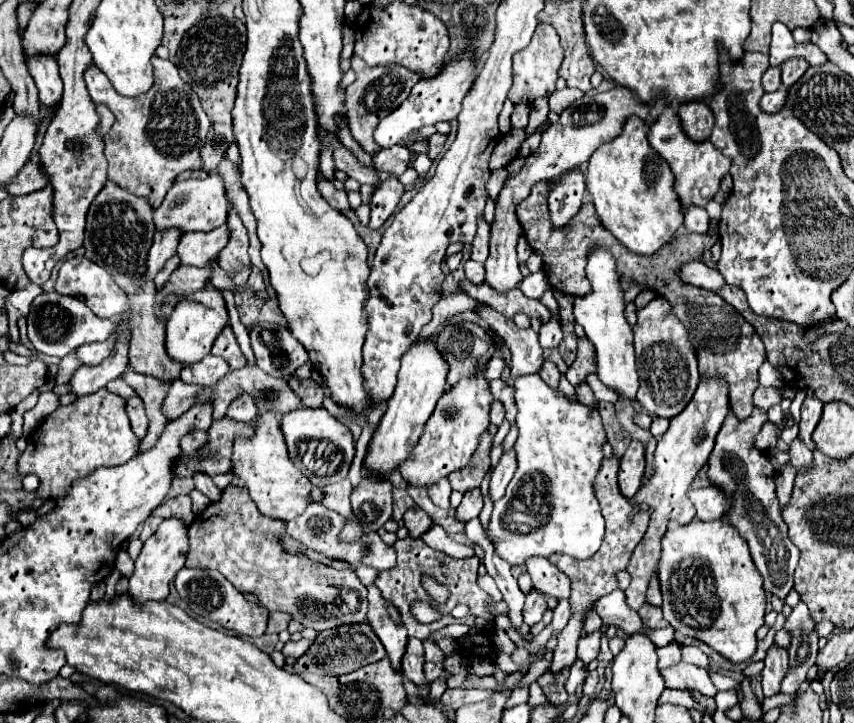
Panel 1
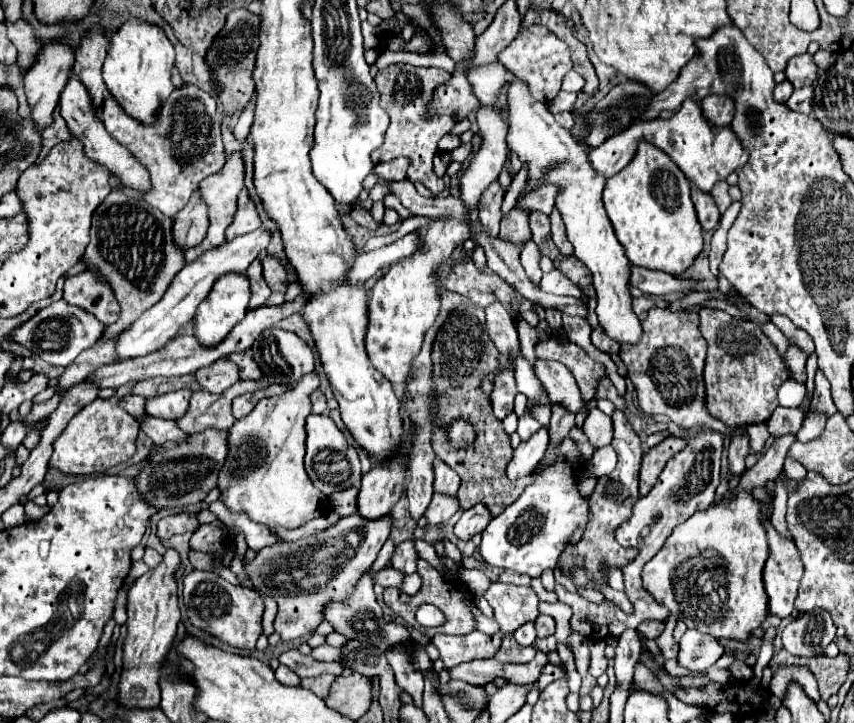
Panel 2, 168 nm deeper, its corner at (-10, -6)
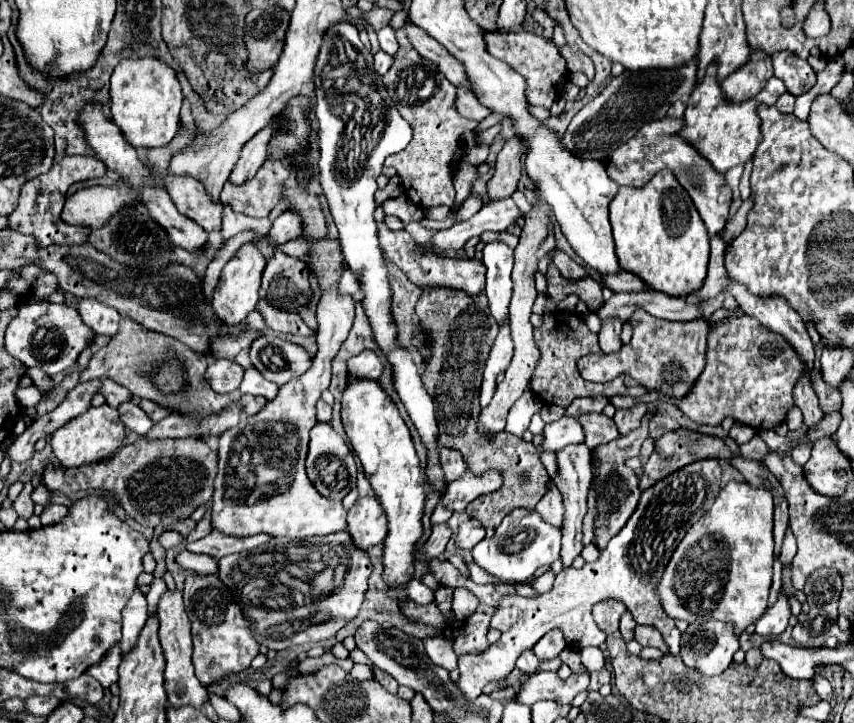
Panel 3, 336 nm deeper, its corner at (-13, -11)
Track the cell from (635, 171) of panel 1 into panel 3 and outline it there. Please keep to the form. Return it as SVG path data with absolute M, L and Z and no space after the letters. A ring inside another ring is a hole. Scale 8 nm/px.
M669 170L657 172L651 178L651 182L645 184L645 188L619 188L617 196L609 204L609 218L613 226L615 254L619 266L639 276L649 290L665 292L669 296L679 298L703 286L703 280L707 276L707 264L709 264L709 234L699 212L689 200L689 194L681 188L681 184L675 180L675 176Z

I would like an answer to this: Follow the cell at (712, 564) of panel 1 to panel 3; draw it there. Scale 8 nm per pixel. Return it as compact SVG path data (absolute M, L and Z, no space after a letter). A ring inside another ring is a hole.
M727 482L727 486L715 498L711 510L699 518L685 538L679 542L665 568L659 584L661 604L671 618L685 622L719 620L733 622L737 634L753 624L765 612L773 574L773 494L765 486L751 486L749 482Z

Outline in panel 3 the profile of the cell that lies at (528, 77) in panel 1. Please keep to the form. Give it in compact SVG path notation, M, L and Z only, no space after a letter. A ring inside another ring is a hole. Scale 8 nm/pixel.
M483 30L483 38L485 38L485 46L487 52L499 60L503 60L505 64L509 64L515 72L519 72L525 82L525 94L531 106L543 106L545 110L551 108L551 104L561 96L563 86L567 82L567 64L565 60L559 56L559 50L553 42L547 42L541 34L533 34L527 30L521 32L507 32L507 30L493 30L487 32Z

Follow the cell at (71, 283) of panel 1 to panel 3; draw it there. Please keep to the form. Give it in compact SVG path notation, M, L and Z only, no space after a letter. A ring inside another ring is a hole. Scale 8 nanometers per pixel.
M79 300L79 314L81 314L81 320L85 320L85 324L93 332L105 334L105 336L113 336L121 320L115 308L109 308L97 300Z

